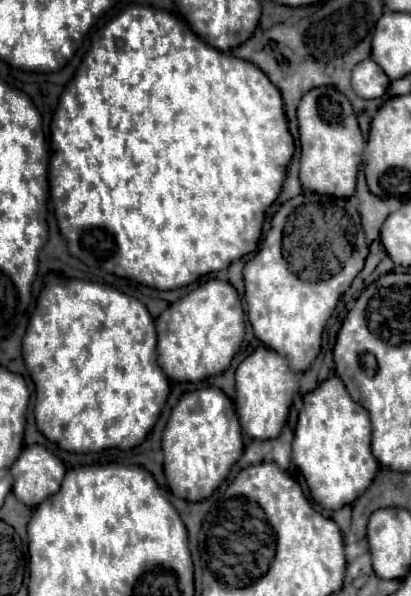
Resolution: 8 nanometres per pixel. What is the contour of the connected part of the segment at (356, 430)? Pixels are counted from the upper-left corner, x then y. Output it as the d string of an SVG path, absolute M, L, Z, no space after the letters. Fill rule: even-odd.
M332 375L304 395L304 409L300 411L292 443L292 461L302 471L314 501L324 509L350 505L372 483L378 461L370 451L368 413L362 405L352 401L340 377Z

